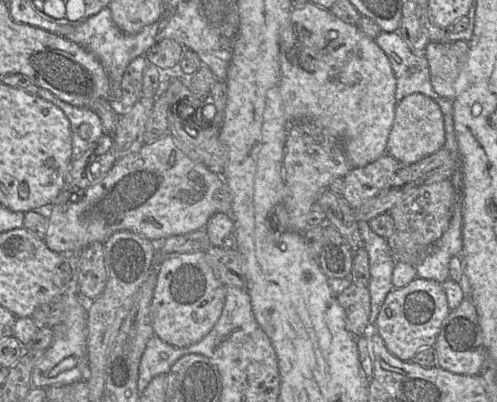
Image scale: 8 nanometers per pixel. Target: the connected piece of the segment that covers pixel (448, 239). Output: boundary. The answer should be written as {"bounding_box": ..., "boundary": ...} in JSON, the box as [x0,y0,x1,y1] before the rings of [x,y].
{"bounding_box":[415,202,462,284],"boundary":[[[459,202],[453,208],[453,215],[442,237],[428,249],[428,254],[415,269],[418,277],[431,279],[439,284],[450,279],[450,259],[462,250],[462,212]]]}

